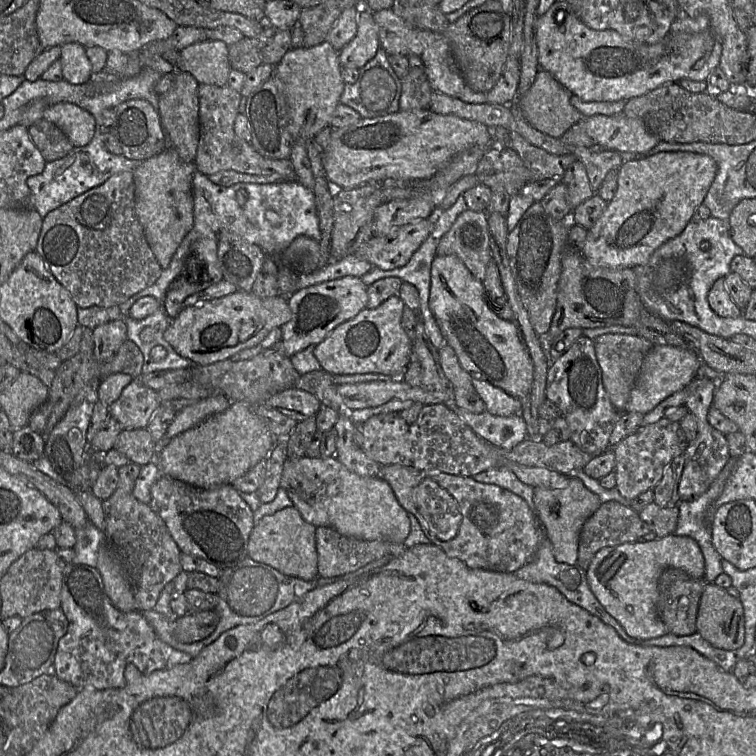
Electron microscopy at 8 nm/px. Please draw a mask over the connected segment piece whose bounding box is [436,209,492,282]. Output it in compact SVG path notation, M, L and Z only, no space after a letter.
M466 209L441 237L436 255L455 255L475 278L485 279L486 268L492 260L486 211Z

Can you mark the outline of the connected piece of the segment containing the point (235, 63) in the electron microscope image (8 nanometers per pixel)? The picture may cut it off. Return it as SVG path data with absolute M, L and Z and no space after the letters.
M265 24L255 37L243 37L228 46L231 69L247 74L262 64L276 65L291 49L291 29Z

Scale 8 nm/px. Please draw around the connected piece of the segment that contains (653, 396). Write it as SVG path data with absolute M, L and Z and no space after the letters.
M654 345L643 360L625 412L638 412L643 415L650 412L664 399L690 384L698 376L697 372L701 362L702 360L695 349Z

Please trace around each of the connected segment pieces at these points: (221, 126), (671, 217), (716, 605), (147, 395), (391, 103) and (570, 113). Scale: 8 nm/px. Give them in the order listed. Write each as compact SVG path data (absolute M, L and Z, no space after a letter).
M198 85L199 143L195 158L196 169L210 176L222 170L235 170L247 174L271 175L277 173L285 180L296 180L293 164L289 158L272 159L261 155L251 143L237 136L235 118L239 113L242 95L229 85Z
M662 151L652 155L626 158L618 169L617 189L607 208L588 229L586 239L578 248L592 264L608 268L633 268L648 262L653 252L669 239L679 235L691 221L717 173L715 160L706 154Z
M714 582L705 583L696 626L696 632L714 647L739 649L745 640L744 609L740 599Z
M133 378L123 389L120 397L109 406L109 414L120 424L123 430L147 428L151 417L160 404L158 391L145 386L140 378Z
M380 46L376 55L359 69L357 81L344 85L340 102L353 108L362 118L375 118L398 112L401 92L402 80L393 70L388 53Z
M539 70L531 87L515 101L520 114L538 131L560 138L572 125L583 116L571 104L572 94L554 76L545 70Z

